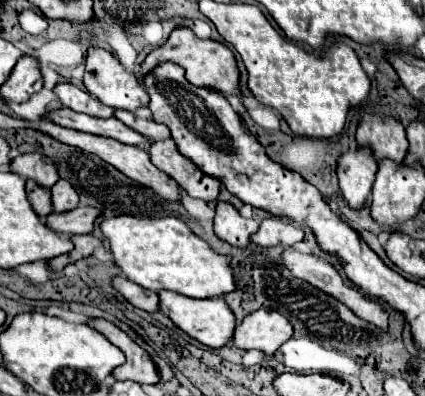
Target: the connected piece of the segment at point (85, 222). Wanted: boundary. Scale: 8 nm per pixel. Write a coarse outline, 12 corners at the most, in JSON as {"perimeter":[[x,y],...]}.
{"perimeter":[[79,206],[49,214],[47,226],[59,234],[91,234],[101,210]]}

